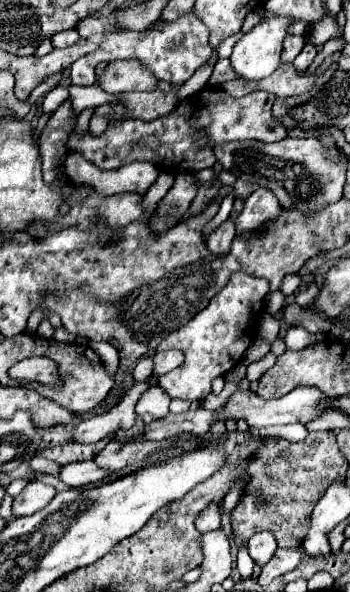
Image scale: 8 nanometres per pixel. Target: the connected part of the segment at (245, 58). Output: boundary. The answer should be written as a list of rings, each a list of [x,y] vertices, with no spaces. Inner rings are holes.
[[[266,16],[234,46],[230,62],[246,80],[262,80],[280,66],[280,46],[294,24],[290,16]]]

